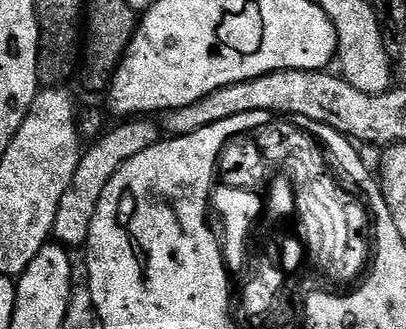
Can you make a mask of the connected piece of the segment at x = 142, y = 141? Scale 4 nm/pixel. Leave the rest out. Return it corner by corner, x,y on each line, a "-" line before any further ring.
129,119
124,123
119,123
116,129
108,131
104,137
96,136
91,146
82,150
77,172
73,175
73,183
69,183
69,188
65,190
65,195
61,195
61,204
57,206
57,217
53,219
51,237
58,244
68,250
75,251
75,248
86,246
89,239
89,227
93,227
93,215
97,215
97,202
105,191
109,179
129,163
136,155
141,155
141,151
146,151
153,147
161,139
161,129
155,125
151,119

